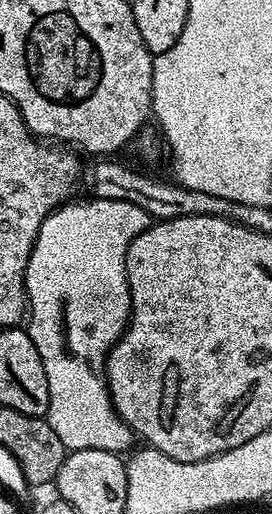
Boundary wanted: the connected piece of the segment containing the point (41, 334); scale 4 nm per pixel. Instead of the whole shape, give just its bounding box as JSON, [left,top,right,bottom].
[26,198,150,453]

